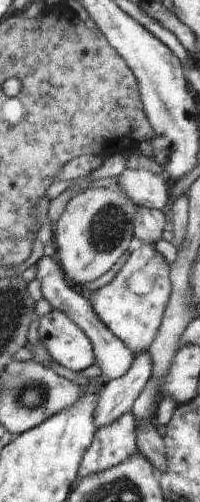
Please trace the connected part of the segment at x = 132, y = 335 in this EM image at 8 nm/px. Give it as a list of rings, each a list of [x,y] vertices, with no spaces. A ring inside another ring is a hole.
[[[144,243],[131,252],[117,276],[105,287],[88,294],[96,316],[134,354],[146,352],[157,335],[171,295],[170,264],[155,249]]]

